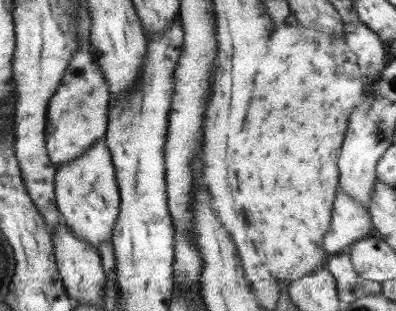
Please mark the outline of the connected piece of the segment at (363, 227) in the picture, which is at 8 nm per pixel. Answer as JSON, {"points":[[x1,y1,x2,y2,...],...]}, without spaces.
{"points":[[343,190,339,191,335,205,333,205,332,220,329,231,323,240,323,247,330,257,347,252,352,245,363,238,369,238,371,235,372,218,368,213,368,207,363,207,361,203,357,205,355,199,349,197]]}

